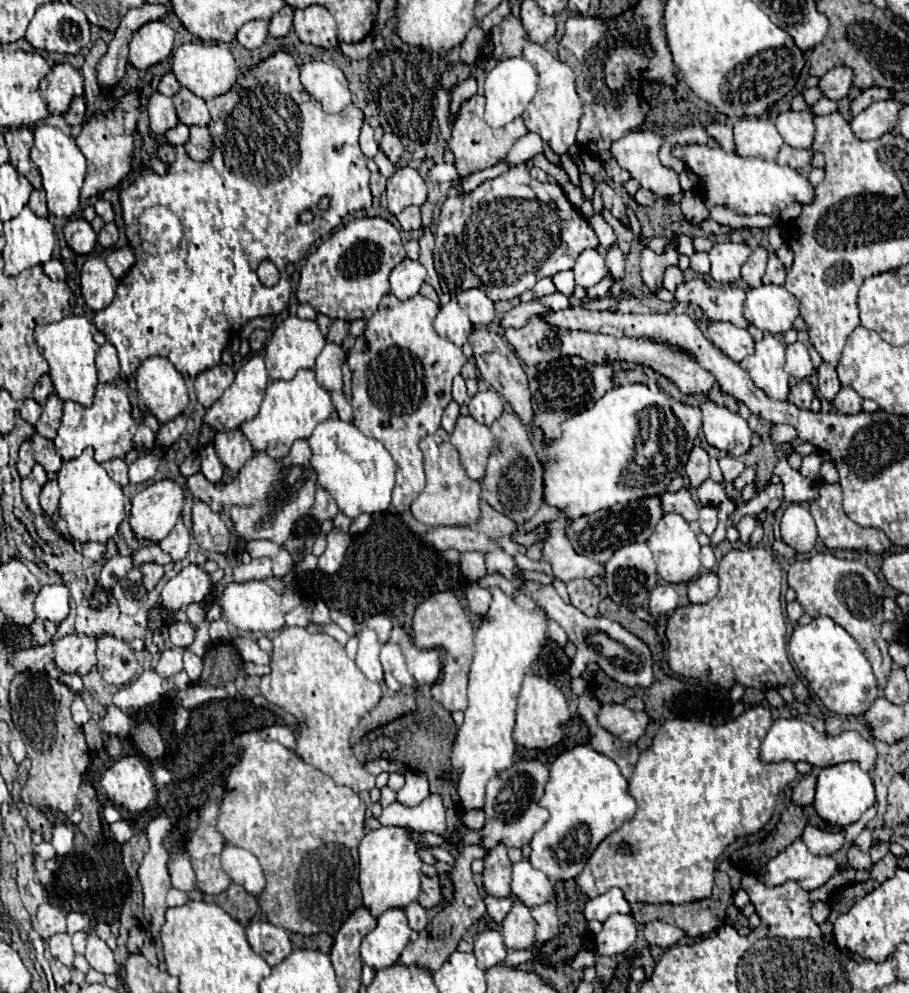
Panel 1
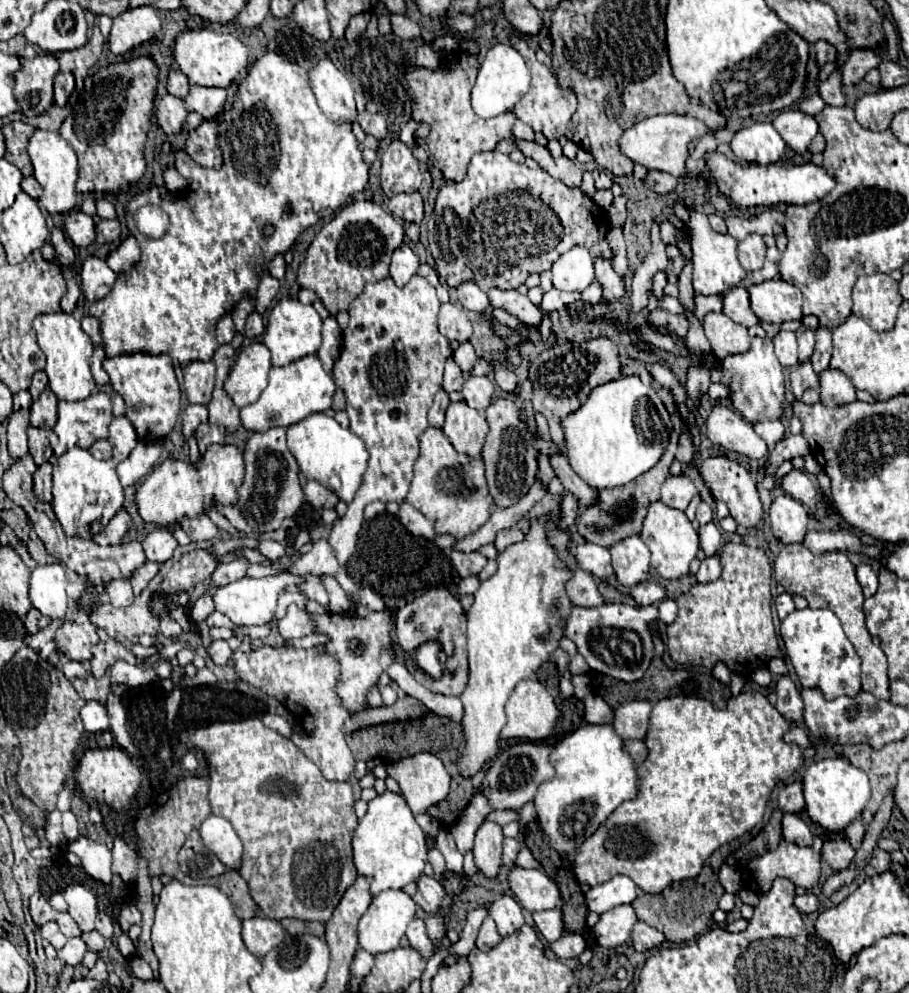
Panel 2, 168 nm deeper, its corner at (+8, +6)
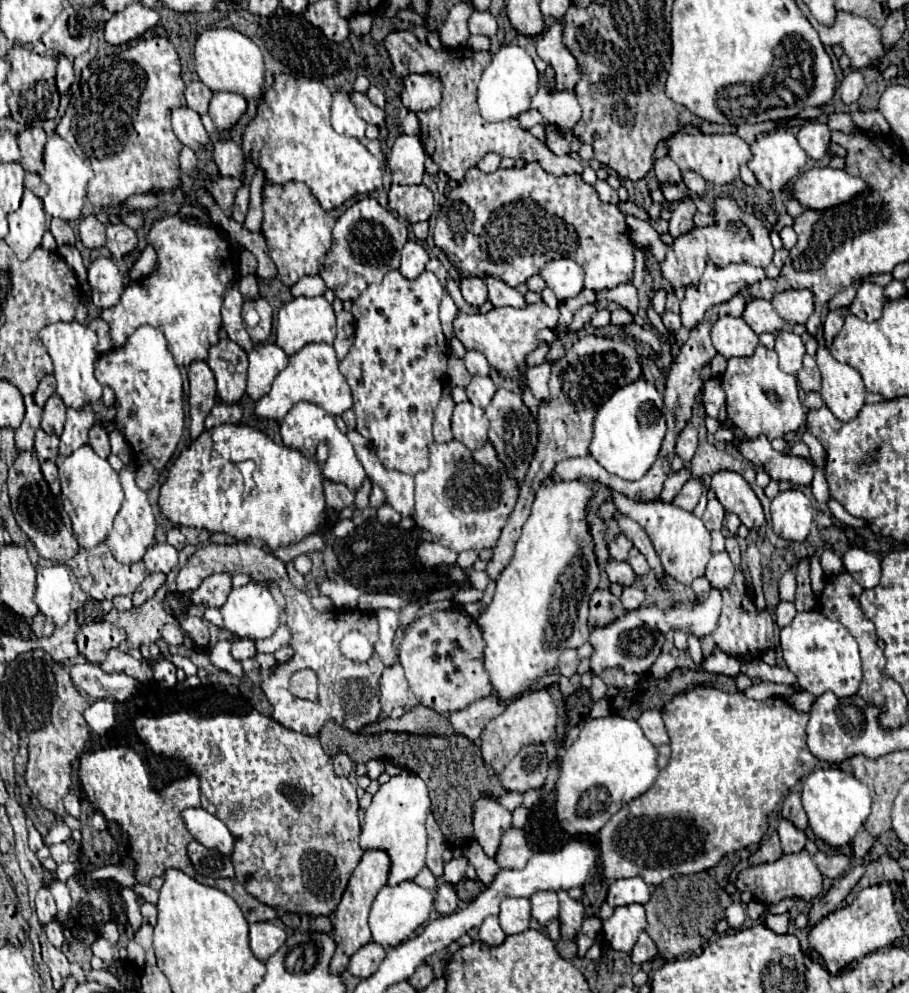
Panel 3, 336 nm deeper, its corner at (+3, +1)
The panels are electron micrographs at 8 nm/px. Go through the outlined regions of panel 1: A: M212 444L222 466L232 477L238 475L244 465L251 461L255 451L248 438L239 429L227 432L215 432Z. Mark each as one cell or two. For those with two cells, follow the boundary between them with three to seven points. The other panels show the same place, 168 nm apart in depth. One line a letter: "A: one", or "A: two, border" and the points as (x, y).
A: one

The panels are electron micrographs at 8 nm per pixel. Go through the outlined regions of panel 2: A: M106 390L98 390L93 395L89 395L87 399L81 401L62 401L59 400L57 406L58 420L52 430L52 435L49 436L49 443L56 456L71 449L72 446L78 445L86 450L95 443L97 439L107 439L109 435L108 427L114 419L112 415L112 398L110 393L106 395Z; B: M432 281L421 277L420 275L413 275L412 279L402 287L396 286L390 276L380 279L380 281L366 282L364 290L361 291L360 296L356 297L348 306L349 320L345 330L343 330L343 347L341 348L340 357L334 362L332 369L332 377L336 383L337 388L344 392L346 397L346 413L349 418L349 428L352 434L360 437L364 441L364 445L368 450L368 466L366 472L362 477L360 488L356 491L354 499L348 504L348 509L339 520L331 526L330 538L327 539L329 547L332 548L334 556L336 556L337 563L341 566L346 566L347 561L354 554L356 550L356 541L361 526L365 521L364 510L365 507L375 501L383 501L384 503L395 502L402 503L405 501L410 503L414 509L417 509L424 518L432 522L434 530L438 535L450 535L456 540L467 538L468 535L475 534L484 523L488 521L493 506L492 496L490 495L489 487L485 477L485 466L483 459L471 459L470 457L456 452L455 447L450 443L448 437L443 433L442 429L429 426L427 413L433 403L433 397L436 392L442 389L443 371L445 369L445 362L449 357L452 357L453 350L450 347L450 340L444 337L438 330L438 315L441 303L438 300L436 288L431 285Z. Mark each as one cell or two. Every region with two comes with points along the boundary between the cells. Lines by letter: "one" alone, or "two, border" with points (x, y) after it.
A: one
B: two, border (429, 426), (418, 437), (418, 456), (412, 467), (412, 476), (405, 495), (406, 499)

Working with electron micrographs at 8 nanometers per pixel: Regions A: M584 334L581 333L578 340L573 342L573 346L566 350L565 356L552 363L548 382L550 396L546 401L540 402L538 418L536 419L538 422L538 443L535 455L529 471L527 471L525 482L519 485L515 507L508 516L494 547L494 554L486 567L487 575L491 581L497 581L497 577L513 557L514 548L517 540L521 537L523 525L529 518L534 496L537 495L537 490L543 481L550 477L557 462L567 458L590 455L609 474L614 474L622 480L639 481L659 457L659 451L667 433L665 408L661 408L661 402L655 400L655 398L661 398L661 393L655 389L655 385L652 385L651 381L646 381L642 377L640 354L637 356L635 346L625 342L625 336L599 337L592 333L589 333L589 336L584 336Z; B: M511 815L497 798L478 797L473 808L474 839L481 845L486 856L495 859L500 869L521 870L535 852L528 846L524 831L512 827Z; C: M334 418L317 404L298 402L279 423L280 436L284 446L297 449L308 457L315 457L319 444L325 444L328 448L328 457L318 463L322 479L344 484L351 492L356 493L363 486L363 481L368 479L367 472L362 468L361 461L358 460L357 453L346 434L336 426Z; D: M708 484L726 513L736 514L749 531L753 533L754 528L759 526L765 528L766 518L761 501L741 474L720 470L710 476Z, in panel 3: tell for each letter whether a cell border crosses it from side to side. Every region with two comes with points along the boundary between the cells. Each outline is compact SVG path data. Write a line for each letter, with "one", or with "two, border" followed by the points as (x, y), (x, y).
A: two, border (641, 377), (619, 387), (597, 409), (592, 421), (592, 436), (587, 448), (589, 454)
B: two, border (512, 827), (502, 835), (494, 858)
C: one
D: one

